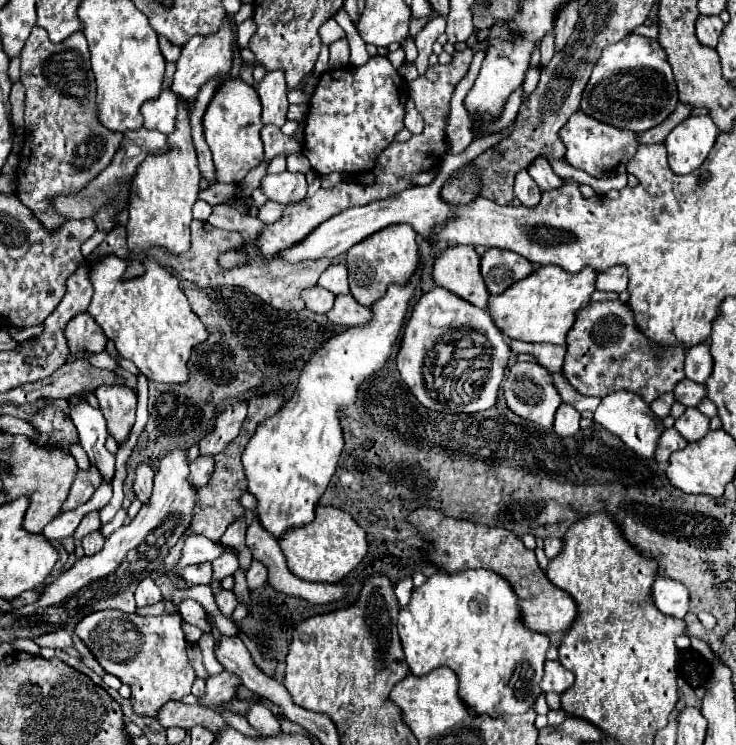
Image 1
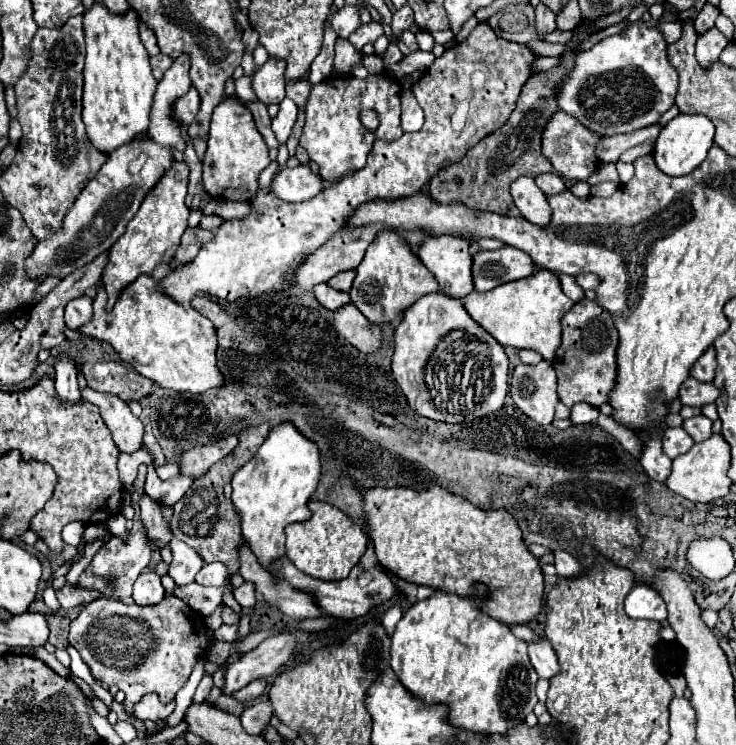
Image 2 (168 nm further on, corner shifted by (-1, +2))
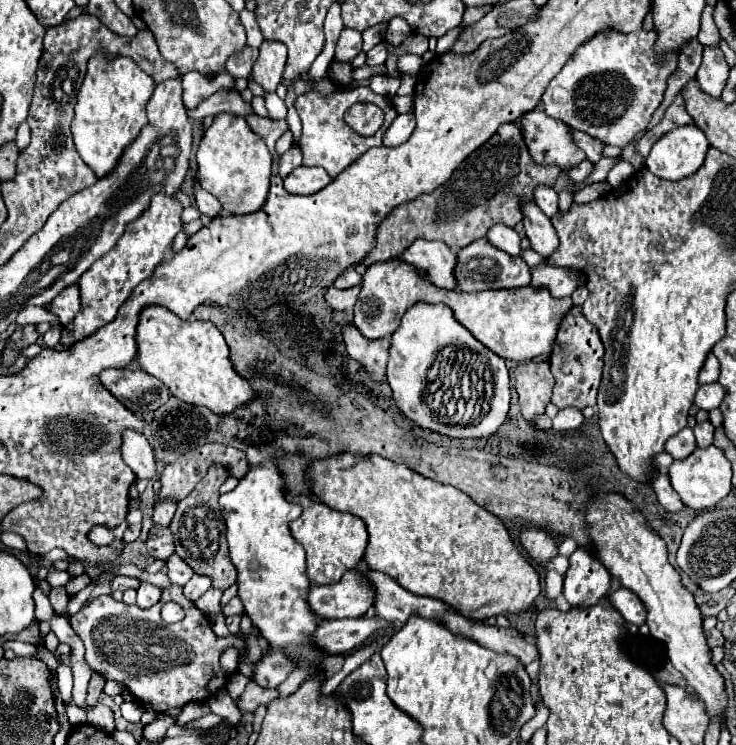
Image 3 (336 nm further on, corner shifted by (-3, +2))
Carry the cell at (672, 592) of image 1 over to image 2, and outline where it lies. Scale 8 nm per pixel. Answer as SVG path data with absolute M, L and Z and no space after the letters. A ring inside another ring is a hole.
M644 583L634 585L630 589L624 601L624 609L626 615L632 619L654 619L654 621L666 619L666 603L662 603L662 597Z

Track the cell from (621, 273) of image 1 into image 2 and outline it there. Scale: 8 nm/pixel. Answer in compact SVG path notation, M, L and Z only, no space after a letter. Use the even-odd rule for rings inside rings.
M578 273L578 275L574 275L574 279L582 289L594 289L598 285L598 277L590 275L590 273Z

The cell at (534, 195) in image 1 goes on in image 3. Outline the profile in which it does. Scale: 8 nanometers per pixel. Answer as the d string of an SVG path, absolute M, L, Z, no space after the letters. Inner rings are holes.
M522 201L522 211L524 211L524 229L526 237L532 243L532 249L540 253L542 257L548 257L552 251L558 247L558 235L550 223L550 217L540 211L536 201Z

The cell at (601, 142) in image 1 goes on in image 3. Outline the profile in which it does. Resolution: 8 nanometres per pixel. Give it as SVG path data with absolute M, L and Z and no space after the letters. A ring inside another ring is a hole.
M544 111L522 115L522 131L532 159L540 165L560 165L564 173L586 159L586 153L576 147L572 129Z

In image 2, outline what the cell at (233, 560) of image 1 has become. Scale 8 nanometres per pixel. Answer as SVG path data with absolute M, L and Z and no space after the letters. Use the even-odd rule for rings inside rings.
M210 563L210 565L204 565L196 579L196 583L200 585L216 585L216 587L224 587L230 583L230 575L226 571L226 567L222 567L222 563Z

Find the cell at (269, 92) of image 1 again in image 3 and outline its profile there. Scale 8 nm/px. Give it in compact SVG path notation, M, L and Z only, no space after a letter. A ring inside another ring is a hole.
M264 41L260 47L260 57L254 63L252 77L268 93L274 93L282 81L282 71L286 65L286 47L278 41Z

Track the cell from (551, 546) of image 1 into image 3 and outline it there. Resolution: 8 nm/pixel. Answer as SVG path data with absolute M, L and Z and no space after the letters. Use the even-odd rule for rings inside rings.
M576 549L564 575L564 597L574 607L596 605L610 591L608 569L586 549Z

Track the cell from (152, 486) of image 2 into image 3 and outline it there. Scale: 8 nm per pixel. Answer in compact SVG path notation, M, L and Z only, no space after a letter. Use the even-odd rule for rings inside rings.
M162 499L160 503L156 503L154 505L154 523L158 523L158 525L170 525L170 521L172 521L172 517L174 517L174 513L176 513L176 501L174 499Z

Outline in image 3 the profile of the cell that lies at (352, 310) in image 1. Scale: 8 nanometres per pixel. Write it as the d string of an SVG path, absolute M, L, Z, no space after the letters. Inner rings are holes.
M346 323L342 331L348 355L356 361L360 361L366 371L372 375L374 381L382 381L386 375L386 361L388 361L388 339L366 339L356 331L354 323Z

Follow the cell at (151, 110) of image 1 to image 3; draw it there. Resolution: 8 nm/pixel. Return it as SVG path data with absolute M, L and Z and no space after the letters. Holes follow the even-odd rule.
M190 71L186 75L182 75L182 87L184 87L184 105L186 109L194 109L200 101L204 101L206 97L210 97L212 93L220 91L220 89L230 89L234 87L234 77L224 71L222 75L216 75L214 79L208 79L196 71Z

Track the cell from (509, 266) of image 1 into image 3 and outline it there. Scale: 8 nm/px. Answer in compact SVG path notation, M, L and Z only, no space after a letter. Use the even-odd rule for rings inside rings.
M478 239L472 245L460 251L456 263L456 279L460 291L486 291L486 289L510 289L510 287L524 287L530 285L530 267L518 255L512 257L488 243L488 239Z

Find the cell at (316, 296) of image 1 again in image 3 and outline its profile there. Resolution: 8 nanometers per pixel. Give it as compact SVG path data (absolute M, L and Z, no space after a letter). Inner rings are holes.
M330 285L326 289L326 301L330 303L330 307L334 307L336 311L346 311L346 309L352 309L354 303L356 303L356 297L360 293L360 285L356 287L350 287L350 289L336 289L334 285Z

